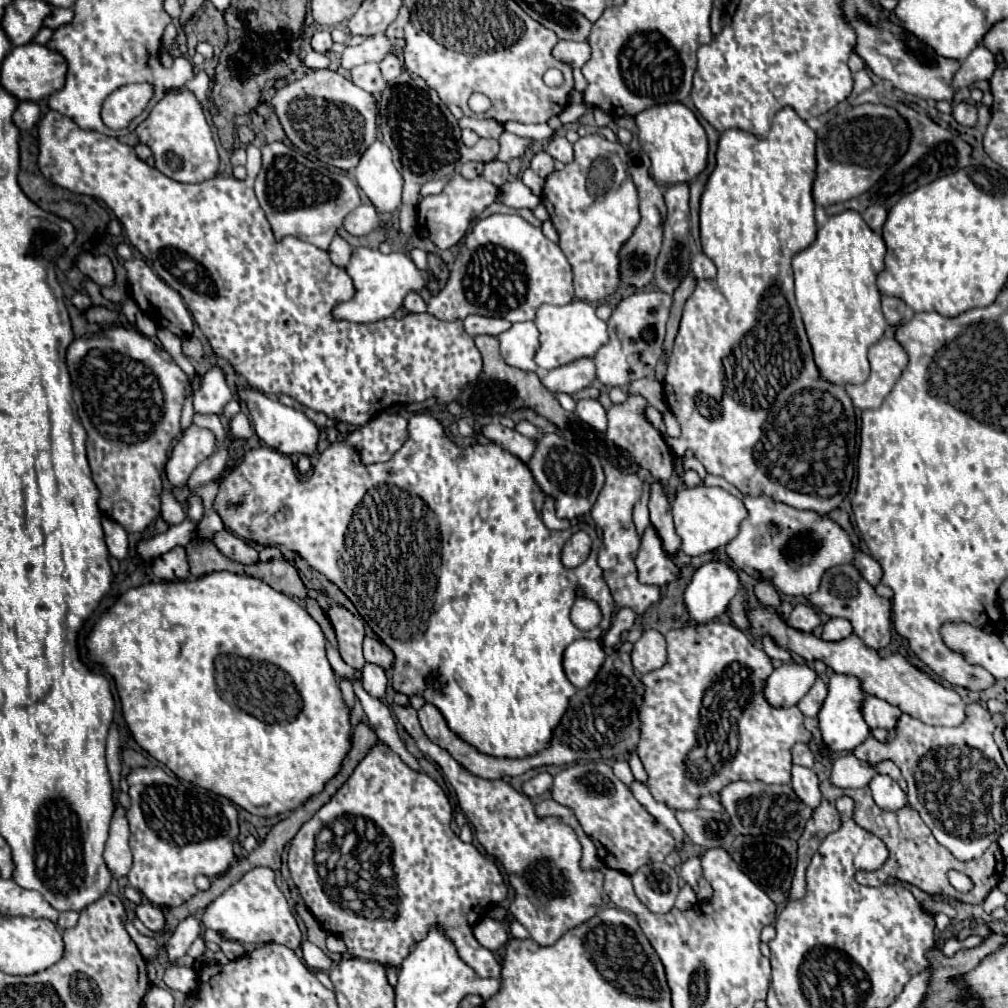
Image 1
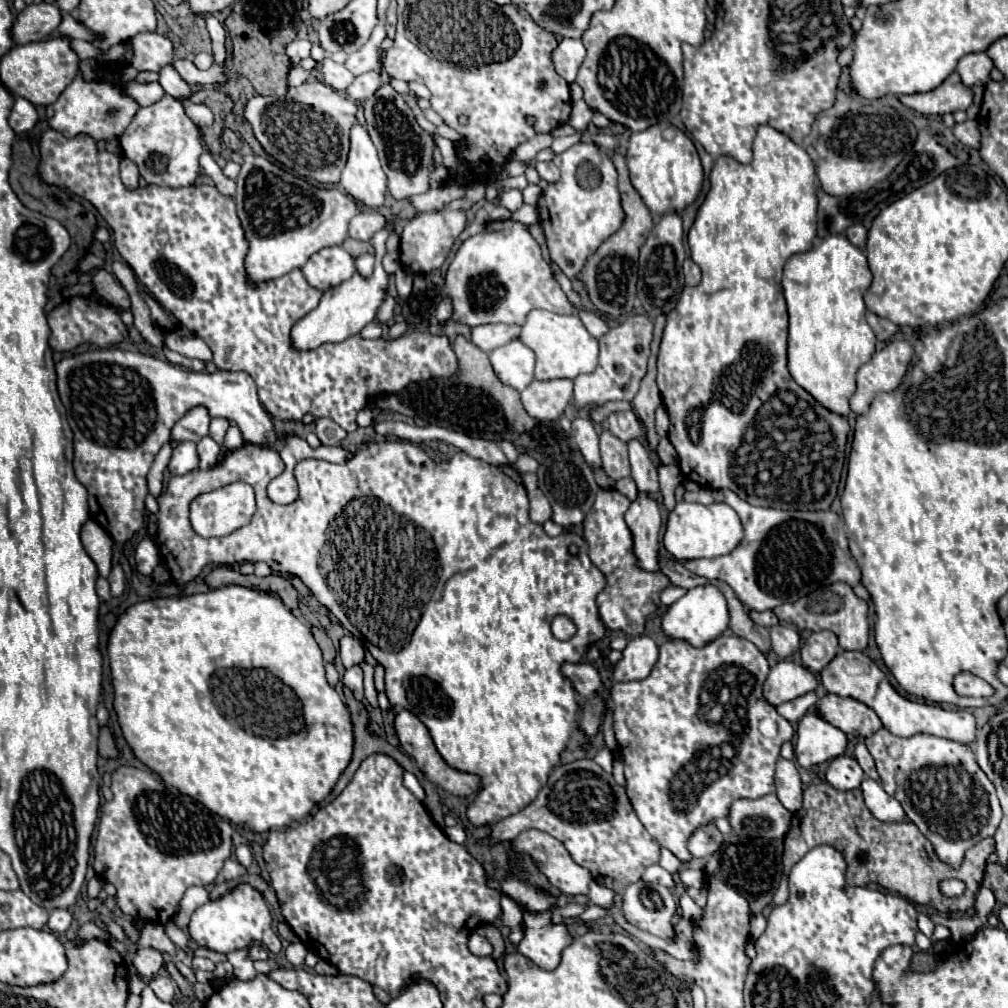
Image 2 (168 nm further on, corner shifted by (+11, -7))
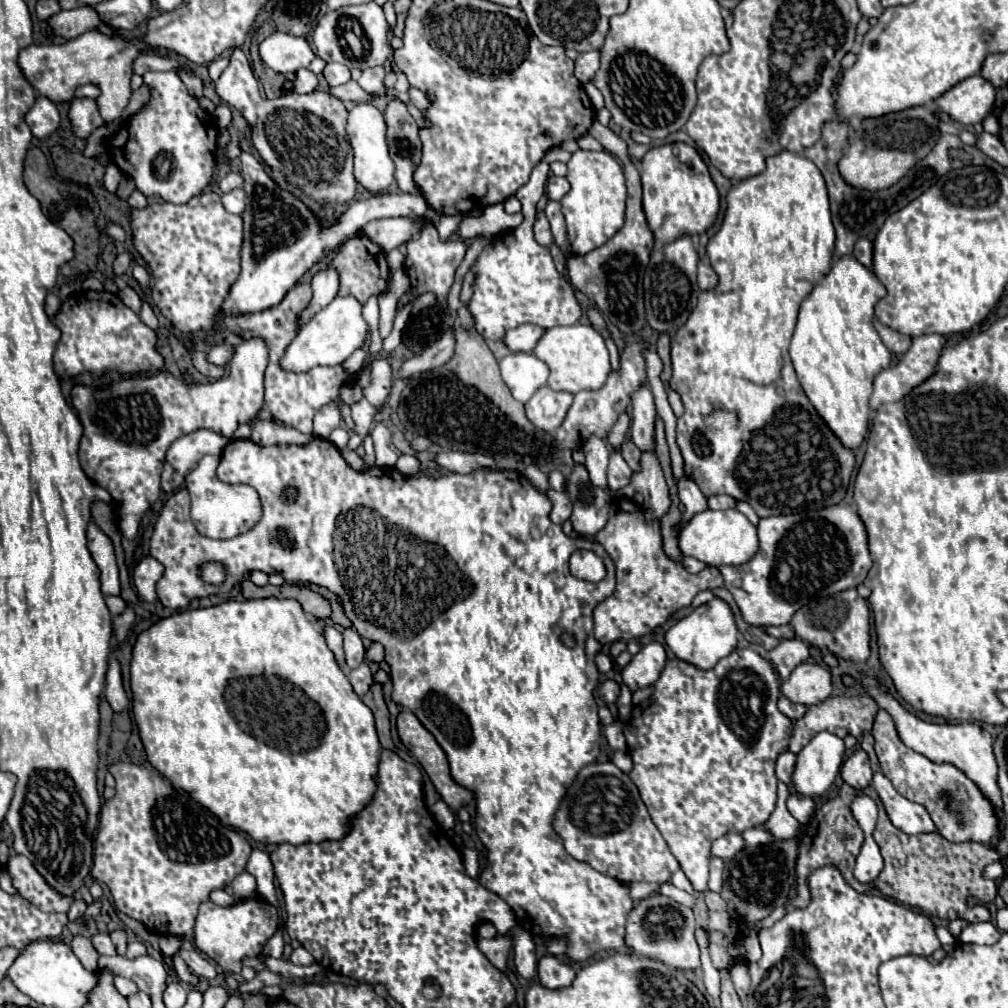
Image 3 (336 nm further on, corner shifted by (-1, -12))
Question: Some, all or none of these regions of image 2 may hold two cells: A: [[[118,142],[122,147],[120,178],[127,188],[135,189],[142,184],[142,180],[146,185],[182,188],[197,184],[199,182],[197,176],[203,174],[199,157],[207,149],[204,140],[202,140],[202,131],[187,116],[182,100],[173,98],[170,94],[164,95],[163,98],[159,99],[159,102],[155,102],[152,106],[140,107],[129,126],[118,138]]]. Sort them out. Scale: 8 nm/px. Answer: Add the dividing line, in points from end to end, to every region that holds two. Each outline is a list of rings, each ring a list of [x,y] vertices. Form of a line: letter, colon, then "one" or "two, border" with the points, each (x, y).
A: two, border (121, 156), (128, 157), (137, 166), (141, 180)

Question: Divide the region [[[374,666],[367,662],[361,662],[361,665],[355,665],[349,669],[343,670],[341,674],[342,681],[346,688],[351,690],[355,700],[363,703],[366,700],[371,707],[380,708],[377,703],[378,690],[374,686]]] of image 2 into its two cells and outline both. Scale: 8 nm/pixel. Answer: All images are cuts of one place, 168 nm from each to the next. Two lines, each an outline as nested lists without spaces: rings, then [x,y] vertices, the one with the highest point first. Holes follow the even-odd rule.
[[[361,662],[361,668],[363,669],[364,673],[364,696],[366,701],[371,705],[373,708],[380,708],[379,704],[377,703],[377,694],[378,690],[375,689],[374,686],[374,666],[371,666],[367,662]]]
[[[355,665],[343,670],[341,678],[344,686],[351,690],[355,700],[363,703],[363,700],[366,700],[366,698],[364,696],[364,673],[361,665]]]

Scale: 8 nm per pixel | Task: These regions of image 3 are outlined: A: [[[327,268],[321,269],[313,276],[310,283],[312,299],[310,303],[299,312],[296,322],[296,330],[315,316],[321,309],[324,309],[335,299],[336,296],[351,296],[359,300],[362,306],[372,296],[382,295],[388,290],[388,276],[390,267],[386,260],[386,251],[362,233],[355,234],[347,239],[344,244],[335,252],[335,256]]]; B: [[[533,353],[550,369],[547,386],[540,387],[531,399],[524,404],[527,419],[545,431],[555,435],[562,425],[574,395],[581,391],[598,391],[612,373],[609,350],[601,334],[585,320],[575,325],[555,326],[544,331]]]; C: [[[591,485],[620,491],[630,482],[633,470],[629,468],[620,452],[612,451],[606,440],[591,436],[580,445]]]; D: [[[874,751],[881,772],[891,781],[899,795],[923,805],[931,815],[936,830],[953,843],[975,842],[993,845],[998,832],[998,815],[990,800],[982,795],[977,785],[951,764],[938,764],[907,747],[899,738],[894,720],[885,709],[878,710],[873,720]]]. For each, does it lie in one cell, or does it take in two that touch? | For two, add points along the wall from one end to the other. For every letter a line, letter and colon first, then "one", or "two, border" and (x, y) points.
A: two, border (327, 268), (332, 268), (338, 274), (338, 295)
B: two, border (547, 386), (554, 390), (569, 392), (573, 396)
C: two, border (612, 451), (607, 465), (606, 486)
D: one

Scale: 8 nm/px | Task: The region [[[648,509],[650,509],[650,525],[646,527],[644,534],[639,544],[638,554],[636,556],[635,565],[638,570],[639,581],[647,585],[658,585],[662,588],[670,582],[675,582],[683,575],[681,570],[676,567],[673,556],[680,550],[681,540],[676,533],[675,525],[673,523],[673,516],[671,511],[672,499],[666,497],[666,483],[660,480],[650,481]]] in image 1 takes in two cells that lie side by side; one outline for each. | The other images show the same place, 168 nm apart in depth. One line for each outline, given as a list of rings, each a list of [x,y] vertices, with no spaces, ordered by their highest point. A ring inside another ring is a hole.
[[[660,480],[650,481],[648,509],[650,509],[650,524],[660,535],[663,547],[669,555],[674,556],[680,550],[681,540],[676,533],[671,511],[672,499],[666,497],[666,483]]]
[[[652,524],[646,527],[639,544],[635,565],[639,581],[647,585],[658,585],[662,588],[670,582],[675,582],[683,575],[676,567],[673,556],[663,547],[662,539]]]

